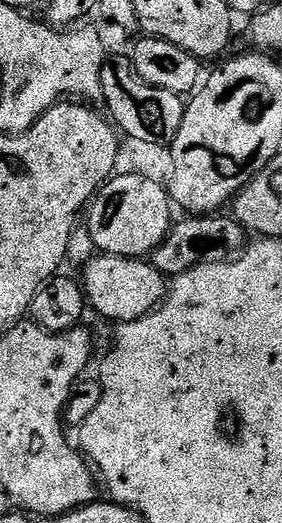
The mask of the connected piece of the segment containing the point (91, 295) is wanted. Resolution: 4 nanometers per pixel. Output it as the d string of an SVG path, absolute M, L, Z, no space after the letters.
M102 253L96 257L86 264L85 275L79 278L92 313L94 310L99 317L106 318L112 324L134 322L147 316L165 299L166 275L157 271L152 261Z

